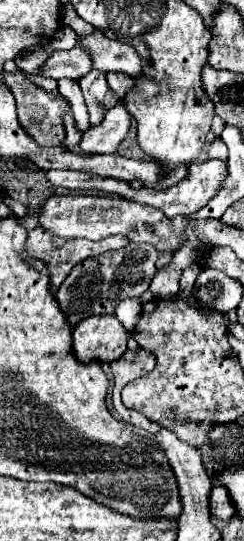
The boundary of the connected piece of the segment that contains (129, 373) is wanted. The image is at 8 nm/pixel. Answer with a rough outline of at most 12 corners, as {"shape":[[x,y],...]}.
{"shape":[[145,349],[125,351],[111,363],[113,405],[123,417],[121,389],[155,367]]}

